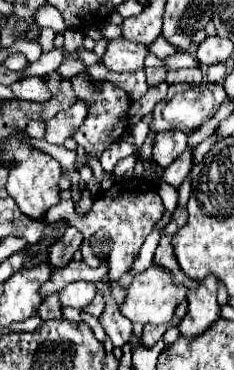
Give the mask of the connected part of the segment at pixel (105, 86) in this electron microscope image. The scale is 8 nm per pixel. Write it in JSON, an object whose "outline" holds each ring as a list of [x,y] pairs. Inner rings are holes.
{"outline":[[[81,71],[79,75],[75,75],[75,77],[71,79],[71,83],[73,83],[75,95],[77,95],[81,101],[85,101],[87,107],[89,107],[85,121],[83,121],[83,125],[75,131],[73,139],[75,139],[77,145],[81,145],[87,153],[101,157],[103,149],[107,149],[107,145],[111,145],[113,141],[117,141],[117,139],[125,133],[127,123],[129,123],[127,111],[129,111],[131,99],[129,99],[129,95],[127,95],[123,89],[119,89],[119,85],[115,85],[115,83],[111,83],[111,81],[95,81],[95,79],[91,79],[91,77],[87,75],[87,71]]]}

